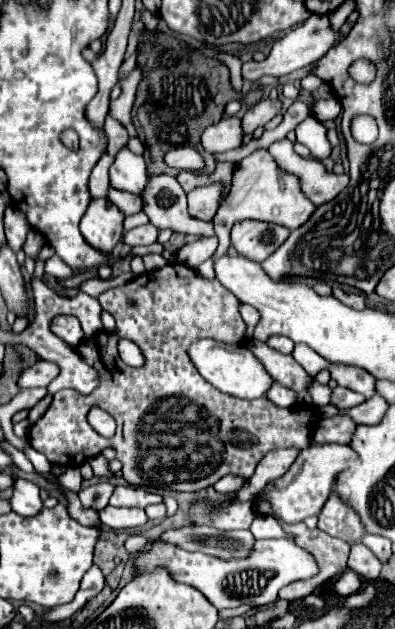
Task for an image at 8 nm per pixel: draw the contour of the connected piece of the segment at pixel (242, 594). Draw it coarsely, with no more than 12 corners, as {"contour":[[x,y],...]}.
{"contour":[[284,538],[218,560],[154,540],[136,576],[166,568],[218,610],[268,606],[314,558]]}

